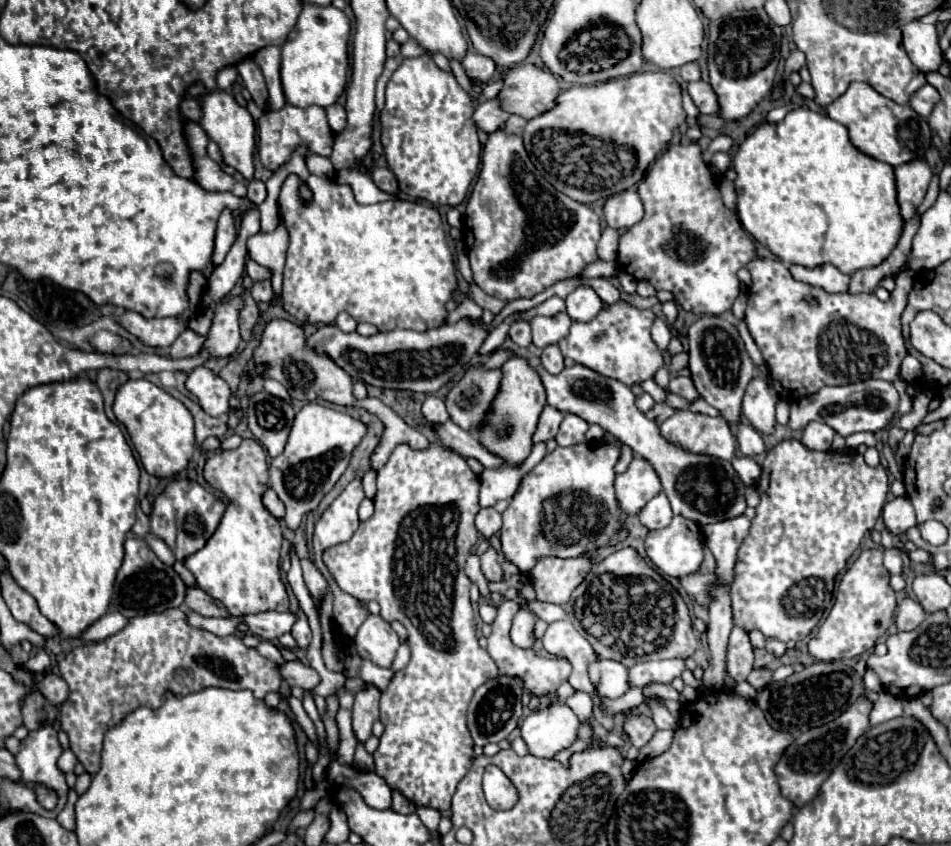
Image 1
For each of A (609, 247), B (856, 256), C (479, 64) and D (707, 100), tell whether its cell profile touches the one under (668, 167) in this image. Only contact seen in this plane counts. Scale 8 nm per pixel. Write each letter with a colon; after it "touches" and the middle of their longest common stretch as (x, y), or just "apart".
A: touches (617, 248)
B: touches (743, 227)
C: apart
D: apart

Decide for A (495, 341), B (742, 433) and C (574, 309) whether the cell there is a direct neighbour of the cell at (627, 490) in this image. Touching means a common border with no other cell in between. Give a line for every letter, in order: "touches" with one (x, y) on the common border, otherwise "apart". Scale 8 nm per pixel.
A: apart
B: apart
C: apart

